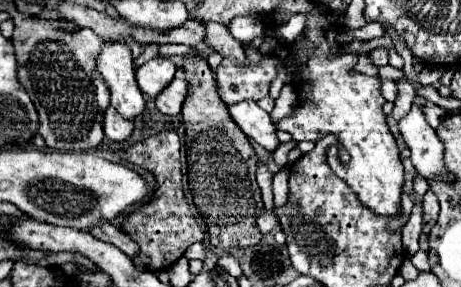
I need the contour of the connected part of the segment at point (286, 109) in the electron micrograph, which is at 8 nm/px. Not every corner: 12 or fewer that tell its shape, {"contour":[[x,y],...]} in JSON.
{"contour":[[284,85],[270,113],[273,123],[286,117],[297,103],[297,92]]}

